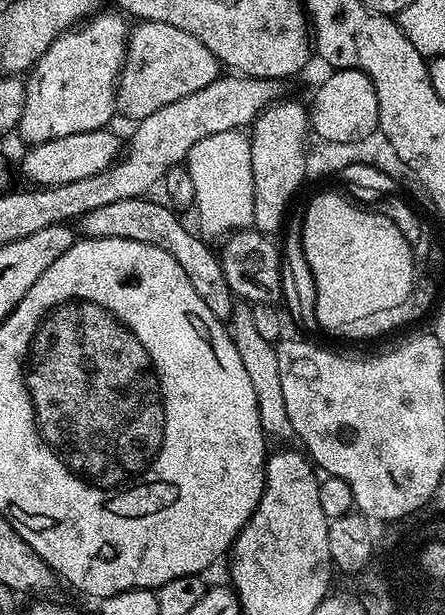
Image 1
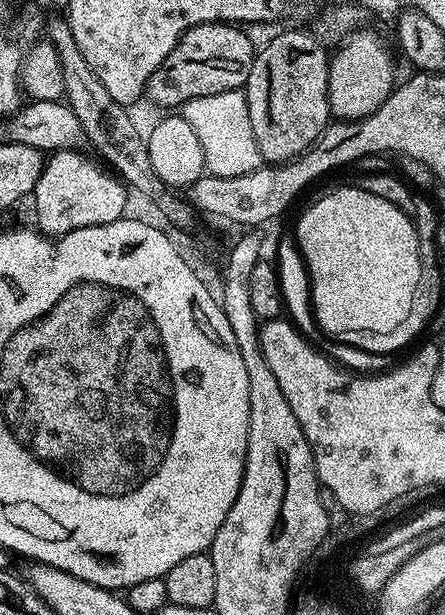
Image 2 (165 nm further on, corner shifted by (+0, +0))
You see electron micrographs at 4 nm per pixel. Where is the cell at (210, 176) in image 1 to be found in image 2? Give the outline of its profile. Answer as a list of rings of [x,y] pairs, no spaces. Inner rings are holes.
[[[243,91],[222,94],[206,94],[206,98],[190,98],[181,104],[178,114],[190,122],[195,137],[202,144],[204,166],[209,176],[237,176],[250,174],[261,167],[258,144],[254,142],[254,130],[250,126],[250,110],[246,106]]]

